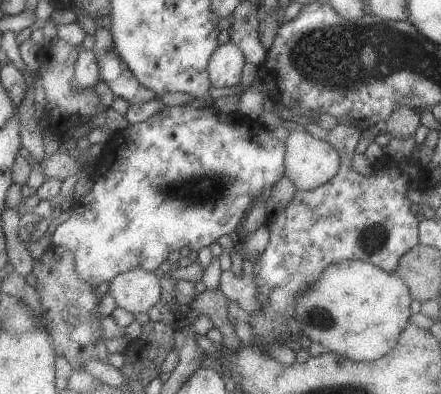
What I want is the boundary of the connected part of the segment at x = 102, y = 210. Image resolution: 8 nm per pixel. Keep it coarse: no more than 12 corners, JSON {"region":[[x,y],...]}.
{"region":[[213,104],[102,145],[52,245],[95,288],[235,236],[285,144]]}

